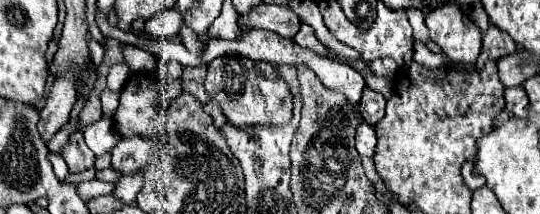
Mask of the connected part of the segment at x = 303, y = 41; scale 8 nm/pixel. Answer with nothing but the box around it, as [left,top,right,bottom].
[293,23,327,57]

